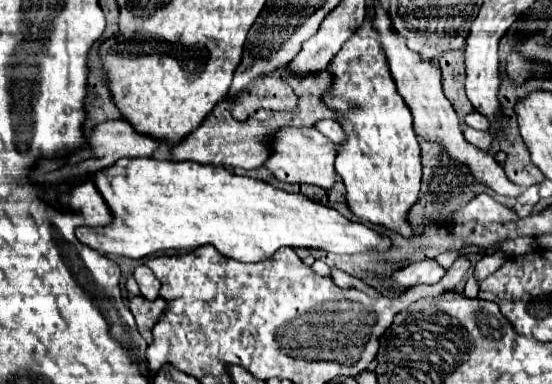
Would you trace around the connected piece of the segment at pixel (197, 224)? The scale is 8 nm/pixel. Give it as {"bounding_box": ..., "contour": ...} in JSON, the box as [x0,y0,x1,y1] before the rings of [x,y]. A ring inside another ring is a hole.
{"bounding_box":[76,158,388,262],"contour":[[[120,158],[114,166],[108,166],[90,176],[102,194],[104,202],[112,212],[110,224],[102,228],[78,228],[76,238],[94,248],[96,252],[110,256],[144,258],[158,250],[194,250],[204,244],[212,244],[220,254],[242,260],[256,262],[266,258],[280,246],[290,248],[316,248],[336,254],[358,254],[366,250],[388,250],[388,238],[370,230],[360,222],[350,222],[334,208],[312,202],[310,198],[294,192],[274,188],[268,182],[254,180],[248,176],[236,176],[222,166],[204,166],[198,162],[174,162],[156,158]]]}

